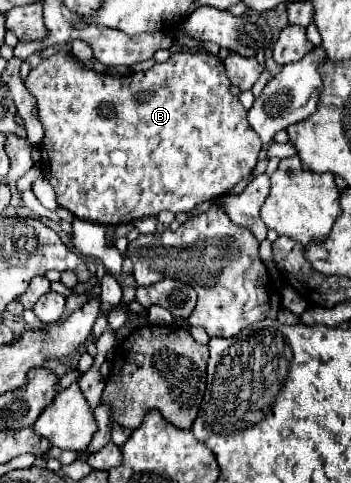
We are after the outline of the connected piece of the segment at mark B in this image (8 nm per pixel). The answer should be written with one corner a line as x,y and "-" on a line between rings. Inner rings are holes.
58,51
36,65
24,83
38,101
38,115
46,129
42,171
56,191
58,205
100,225
134,223
160,211
190,213
198,203
218,199
246,179
262,149
260,137
248,125
248,111
230,93
222,61
204,51
174,51
168,61
130,75
90,71
74,63
70,53

